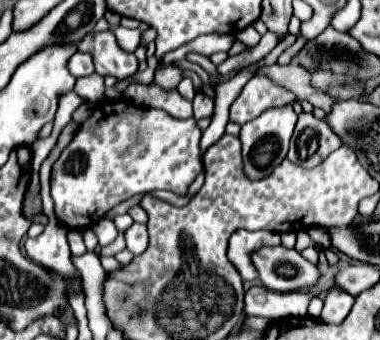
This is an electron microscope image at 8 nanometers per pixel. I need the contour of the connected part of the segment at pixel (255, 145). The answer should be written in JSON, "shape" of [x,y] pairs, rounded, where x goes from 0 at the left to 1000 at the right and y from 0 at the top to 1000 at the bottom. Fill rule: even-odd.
{"shape":[[[739,312],[739,318],[708,318],[682,347],[634,371],[629,412],[639,429],[639,512],[655,529],[682,529],[692,518],[708,518],[718,494],[750,471],[776,359],[782,359],[782,335],[771,329],[771,318]]]}

